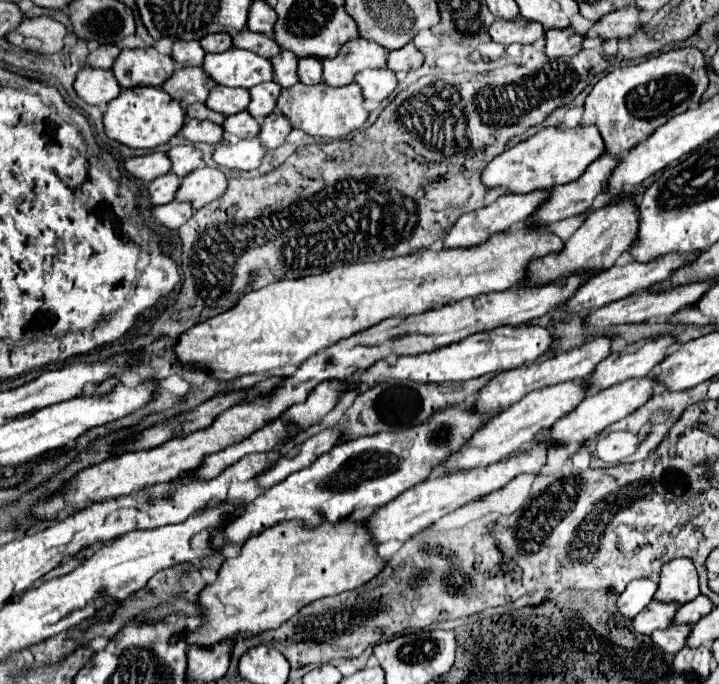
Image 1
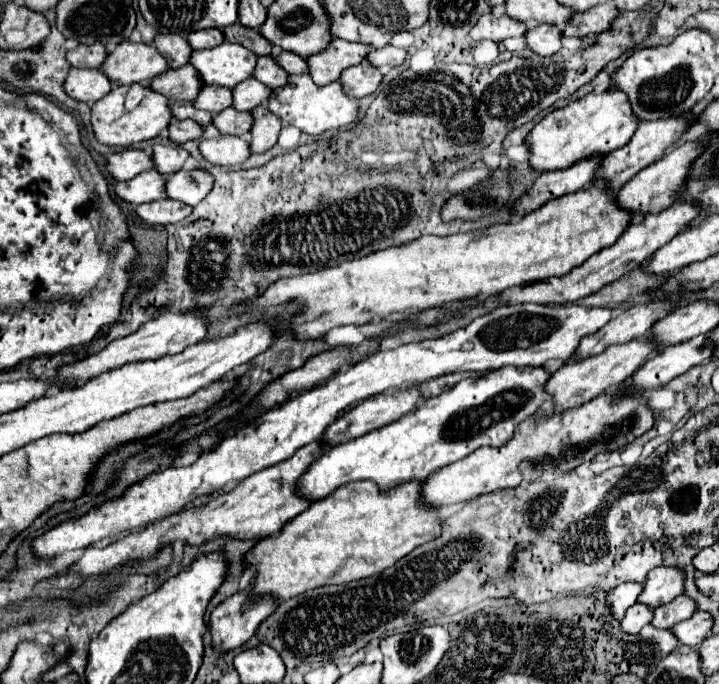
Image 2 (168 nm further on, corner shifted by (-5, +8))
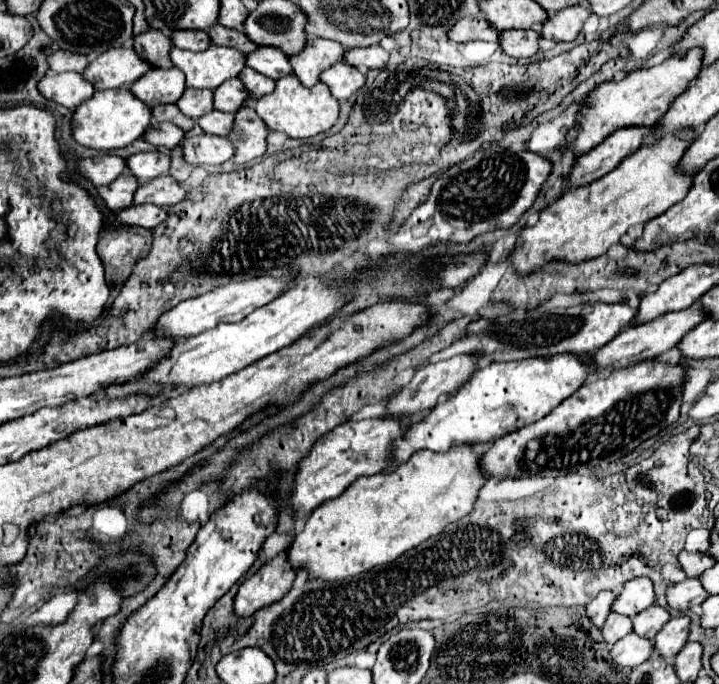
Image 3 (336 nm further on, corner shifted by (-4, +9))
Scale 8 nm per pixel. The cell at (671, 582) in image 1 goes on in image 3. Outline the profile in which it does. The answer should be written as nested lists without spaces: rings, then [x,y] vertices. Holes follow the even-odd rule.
[[[637,577],[625,583],[623,591],[617,597],[617,603],[613,603],[613,611],[635,617],[639,611],[651,607],[653,601],[655,601],[653,581],[647,577]]]

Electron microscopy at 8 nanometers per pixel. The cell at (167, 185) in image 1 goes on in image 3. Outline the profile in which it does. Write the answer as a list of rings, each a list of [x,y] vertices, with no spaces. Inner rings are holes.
[[[121,175],[117,177],[117,181],[113,181],[111,185],[105,185],[105,187],[99,187],[99,197],[107,203],[109,209],[113,211],[121,211],[125,207],[129,207],[133,203],[133,195],[139,187],[139,181],[135,175]]]

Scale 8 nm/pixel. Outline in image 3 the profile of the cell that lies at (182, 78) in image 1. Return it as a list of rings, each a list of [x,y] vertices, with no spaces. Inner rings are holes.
[[[149,69],[133,87],[133,95],[137,95],[149,107],[161,103],[177,103],[185,91],[185,75],[177,69]]]

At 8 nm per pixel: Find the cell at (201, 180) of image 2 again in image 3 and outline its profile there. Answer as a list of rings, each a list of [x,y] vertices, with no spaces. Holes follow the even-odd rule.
[[[161,175],[157,179],[151,179],[149,183],[141,185],[135,193],[133,203],[153,203],[159,207],[171,207],[175,203],[181,203],[185,199],[187,191],[179,185],[179,181],[171,175]]]

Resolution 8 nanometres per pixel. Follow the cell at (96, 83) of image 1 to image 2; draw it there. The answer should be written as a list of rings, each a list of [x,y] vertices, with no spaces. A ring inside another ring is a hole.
[[[72,68],[64,80],[64,92],[78,102],[94,104],[110,92],[110,80],[100,70]]]

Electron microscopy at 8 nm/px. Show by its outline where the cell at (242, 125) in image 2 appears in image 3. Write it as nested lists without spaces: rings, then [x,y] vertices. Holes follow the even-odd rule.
[[[211,111],[209,115],[203,115],[197,123],[201,125],[201,129],[205,133],[211,133],[211,135],[229,135],[231,129],[233,129],[233,121],[235,121],[235,115],[233,113],[223,113],[223,111]]]

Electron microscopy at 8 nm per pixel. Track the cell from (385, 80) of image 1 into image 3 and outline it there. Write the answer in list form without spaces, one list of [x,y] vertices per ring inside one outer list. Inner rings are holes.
[[[337,63],[335,67],[329,67],[329,71],[321,73],[321,81],[329,85],[333,97],[337,97],[339,101],[345,101],[365,85],[367,77],[363,71],[359,71],[353,65]]]

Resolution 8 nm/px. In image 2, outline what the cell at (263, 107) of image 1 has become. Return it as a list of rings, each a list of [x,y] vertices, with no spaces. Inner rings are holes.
[[[250,78],[250,80],[242,80],[242,84],[238,84],[238,88],[232,88],[232,96],[234,96],[234,104],[232,108],[240,110],[240,112],[250,112],[252,108],[256,108],[258,104],[266,102],[266,98],[270,96],[270,88],[266,88],[266,84]]]

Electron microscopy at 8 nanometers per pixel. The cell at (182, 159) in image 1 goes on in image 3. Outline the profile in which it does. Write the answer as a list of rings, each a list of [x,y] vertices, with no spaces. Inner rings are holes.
[[[145,151],[131,155],[127,159],[129,173],[139,179],[139,183],[147,183],[159,175],[169,173],[171,167],[171,157],[165,151]]]

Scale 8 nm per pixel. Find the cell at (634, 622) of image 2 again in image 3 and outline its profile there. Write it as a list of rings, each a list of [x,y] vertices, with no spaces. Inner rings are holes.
[[[611,613],[609,619],[605,621],[605,625],[601,627],[603,637],[607,643],[617,643],[617,639],[623,639],[629,631],[633,631],[633,619],[629,615],[621,615],[621,613]]]

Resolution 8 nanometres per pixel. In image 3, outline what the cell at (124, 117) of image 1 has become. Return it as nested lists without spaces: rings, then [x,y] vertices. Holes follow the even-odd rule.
[[[109,89],[109,91],[95,91],[91,99],[81,103],[73,115],[73,135],[77,143],[97,149],[109,151],[127,147],[133,141],[141,139],[145,131],[151,127],[151,107],[137,99],[129,89]]]

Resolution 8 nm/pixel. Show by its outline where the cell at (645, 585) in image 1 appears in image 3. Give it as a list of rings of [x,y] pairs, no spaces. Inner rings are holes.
[[[601,591],[589,605],[587,605],[587,615],[591,617],[591,621],[601,627],[605,623],[605,619],[611,613],[611,605],[613,601],[619,597],[619,593],[615,591]]]

